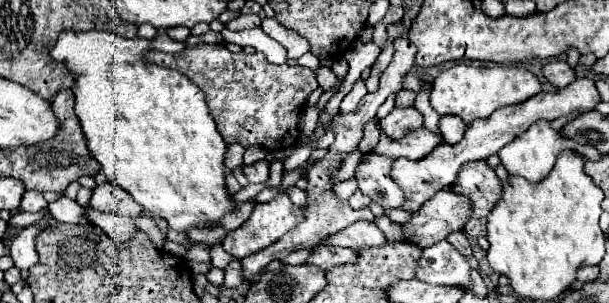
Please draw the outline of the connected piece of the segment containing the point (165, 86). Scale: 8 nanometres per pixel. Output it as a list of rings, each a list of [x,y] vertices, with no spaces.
[[[66,30],[58,36],[52,58],[66,62],[70,72],[76,74],[74,112],[86,136],[88,150],[102,164],[108,180],[124,188],[140,206],[152,216],[168,220],[176,232],[190,228],[222,228],[222,218],[232,214],[238,204],[226,188],[226,142],[216,130],[216,122],[204,102],[204,92],[190,82],[184,74],[172,68],[148,64],[142,56],[148,52],[150,42],[142,38],[120,38],[114,32],[72,32]]]

